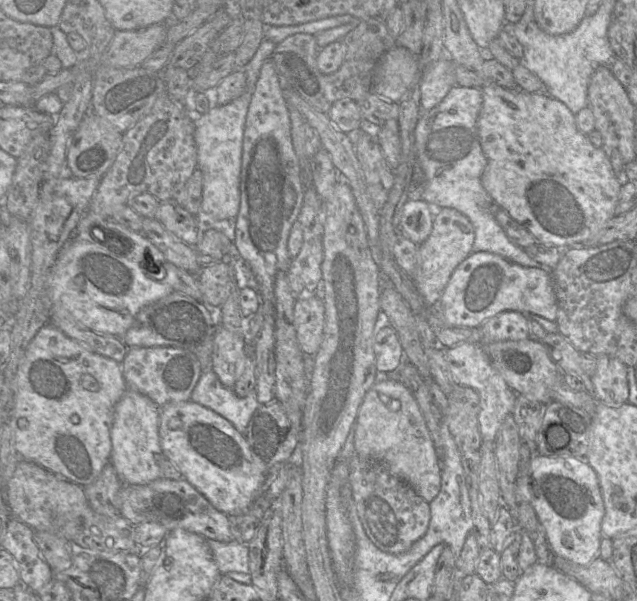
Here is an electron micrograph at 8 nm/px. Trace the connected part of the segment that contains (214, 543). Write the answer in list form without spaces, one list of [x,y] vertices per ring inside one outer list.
[[[208,539],[208,544],[221,574],[231,571],[250,574],[247,544],[235,540],[220,542],[214,539]]]

